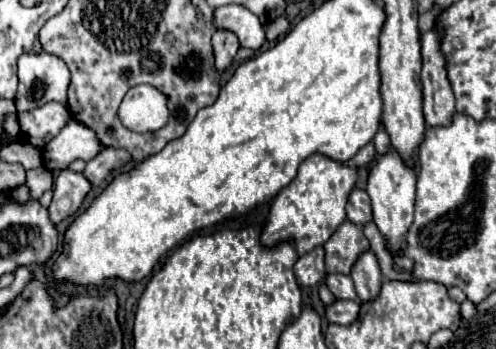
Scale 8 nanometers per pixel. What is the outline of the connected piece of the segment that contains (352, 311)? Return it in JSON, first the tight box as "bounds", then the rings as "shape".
{"bounds":[327,300,361,324],"shape":[[[337,300],[333,306],[327,306],[327,320],[333,324],[353,324],[361,310],[359,302],[353,300]]]}

